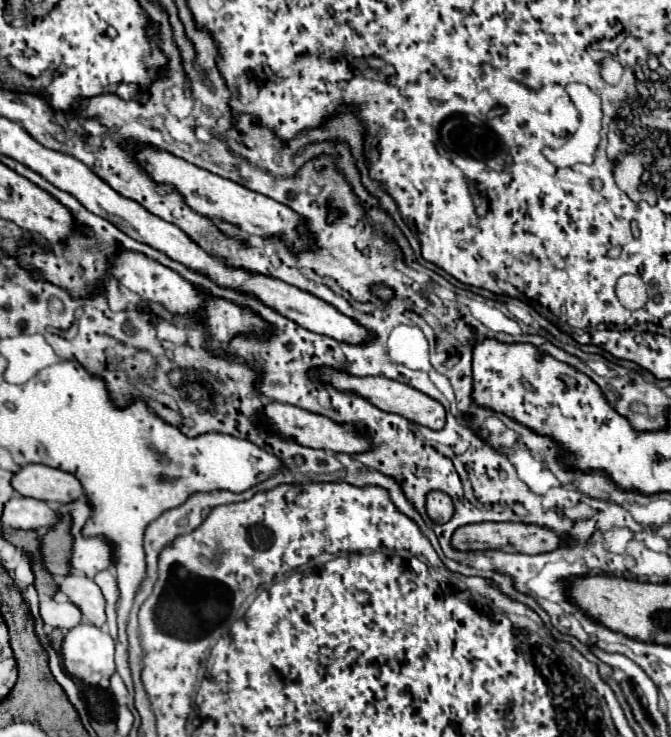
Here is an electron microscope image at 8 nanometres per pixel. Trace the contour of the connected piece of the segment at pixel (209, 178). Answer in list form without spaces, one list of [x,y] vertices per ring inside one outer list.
[[[152,146],[142,148],[136,158],[156,182],[170,182],[172,186],[176,186],[176,190],[180,190],[180,194],[184,196],[188,206],[192,206],[198,214],[230,222],[250,236],[280,234],[286,240],[286,244],[292,246],[292,250],[304,250],[310,246],[310,242],[304,242],[304,238],[296,230],[298,224],[302,222],[302,218],[298,214],[294,214],[288,206],[284,206],[284,204],[280,204],[280,202],[276,202],[264,194],[252,192],[252,190],[248,190],[248,188],[244,188],[232,180],[216,176],[208,170],[202,170],[202,168],[198,168],[198,166],[194,166],[182,158],[176,158],[168,152],[156,150]]]

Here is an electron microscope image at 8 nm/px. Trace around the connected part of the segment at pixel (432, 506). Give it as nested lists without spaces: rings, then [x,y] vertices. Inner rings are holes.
[[[432,490],[426,494],[426,514],[436,522],[448,522],[452,518],[452,500],[450,496],[446,496],[444,492],[438,492],[438,490]]]

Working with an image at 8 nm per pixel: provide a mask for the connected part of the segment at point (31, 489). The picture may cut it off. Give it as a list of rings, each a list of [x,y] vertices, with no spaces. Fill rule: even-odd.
[[[26,464],[12,476],[12,488],[20,496],[64,504],[82,496],[82,484],[68,472],[44,464]]]

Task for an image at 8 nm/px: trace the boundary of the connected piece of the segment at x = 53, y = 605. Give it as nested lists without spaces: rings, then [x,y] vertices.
[[[57,592],[50,600],[40,602],[40,616],[44,626],[58,630],[70,630],[82,622],[80,610],[68,602],[67,596],[61,592]]]

